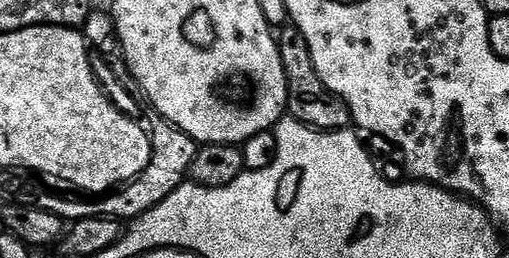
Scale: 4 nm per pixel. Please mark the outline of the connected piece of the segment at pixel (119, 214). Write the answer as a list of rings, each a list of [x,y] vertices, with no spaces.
[[[158,117],[152,118],[152,123],[146,124],[147,134],[151,145],[151,158],[147,161],[147,167],[136,179],[127,184],[124,193],[115,199],[102,203],[98,207],[67,206],[67,203],[59,203],[59,200],[44,200],[44,209],[49,213],[57,213],[65,221],[77,219],[88,219],[94,215],[101,215],[118,219],[120,221],[130,221],[139,215],[143,215],[153,205],[165,201],[169,193],[173,193],[185,181],[185,176],[190,172],[191,162],[197,150],[194,139],[190,139],[181,129],[177,129],[166,119]]]

